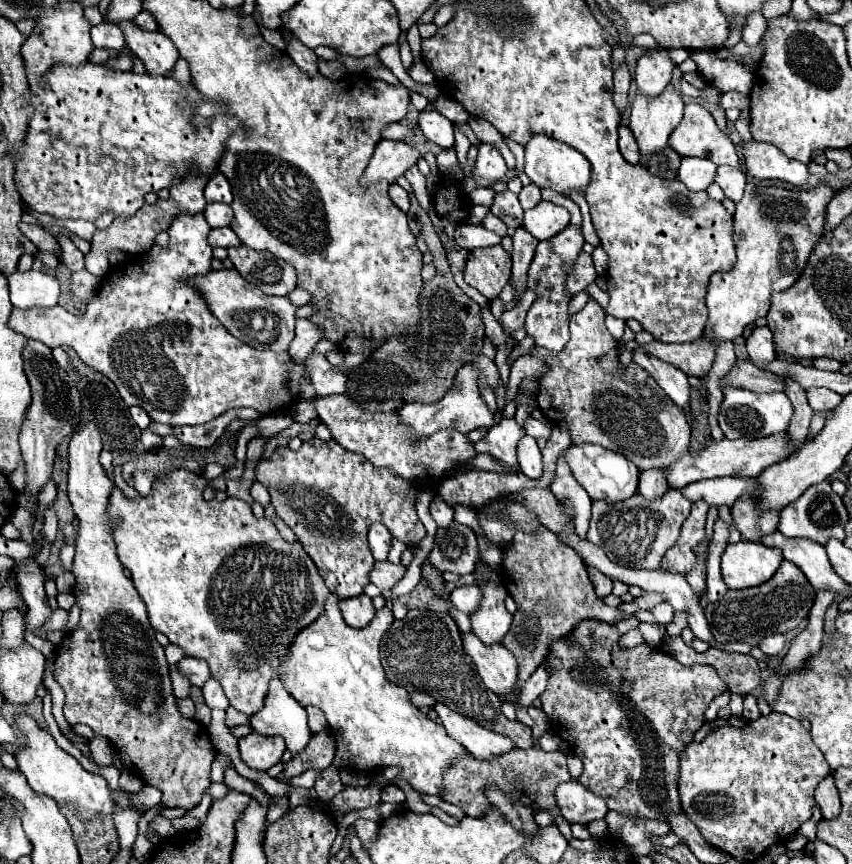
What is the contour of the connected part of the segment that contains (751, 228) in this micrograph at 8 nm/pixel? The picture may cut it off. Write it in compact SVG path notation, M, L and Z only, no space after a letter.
M747 183L743 199L735 211L735 245L737 263L727 273L715 273L707 289L709 319L703 339L709 343L733 341L743 335L747 323L765 317L771 307L771 293L789 289L801 275L809 253L819 241L825 207L833 199L829 185L817 189L781 189L755 187Z

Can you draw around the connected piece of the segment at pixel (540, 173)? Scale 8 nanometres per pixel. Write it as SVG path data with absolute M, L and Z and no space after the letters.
M535 135L527 145L525 145L525 173L527 177L541 189L553 189L561 195L569 195L571 191L581 191L591 183L591 165L589 161L569 145L555 141L551 137Z

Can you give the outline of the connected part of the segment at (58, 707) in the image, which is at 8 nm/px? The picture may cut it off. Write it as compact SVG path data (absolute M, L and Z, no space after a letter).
M50 659L46 661L43 675L43 685L49 690L52 696L52 714L62 733L67 735L71 731L71 726L66 722L62 711L65 701L65 693L53 677L53 663L54 661Z

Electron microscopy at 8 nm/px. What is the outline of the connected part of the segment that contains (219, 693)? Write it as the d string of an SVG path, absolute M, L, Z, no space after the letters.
M209 679L207 685L203 685L203 697L205 697L205 703L207 703L211 709L223 709L223 711L229 709L227 697L225 697L221 685L219 685L215 679Z

